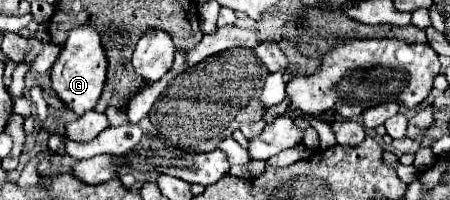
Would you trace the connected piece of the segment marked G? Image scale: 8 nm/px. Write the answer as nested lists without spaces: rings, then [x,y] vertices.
[[[93,24],[79,26],[69,32],[67,42],[63,44],[63,50],[57,58],[57,62],[51,68],[51,88],[55,94],[77,114],[95,108],[97,100],[101,98],[101,92],[105,88],[105,76],[107,76],[107,54],[101,44],[101,34]]]

